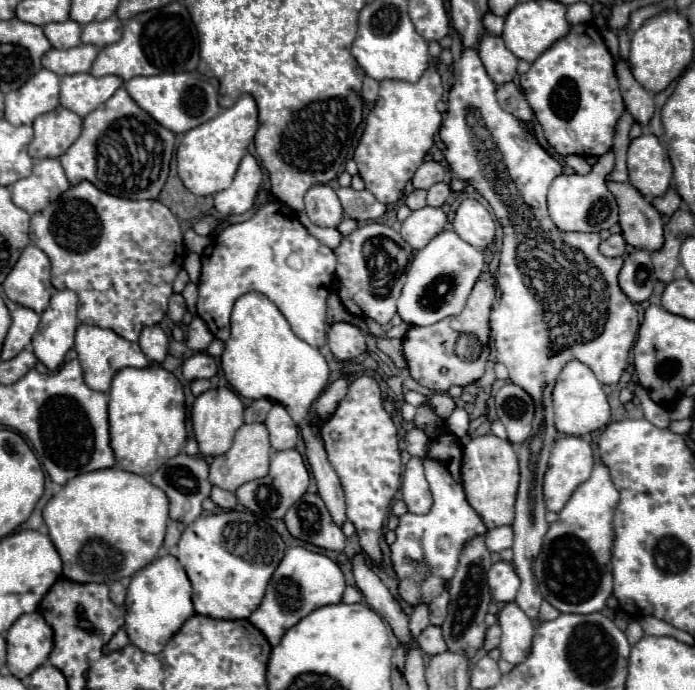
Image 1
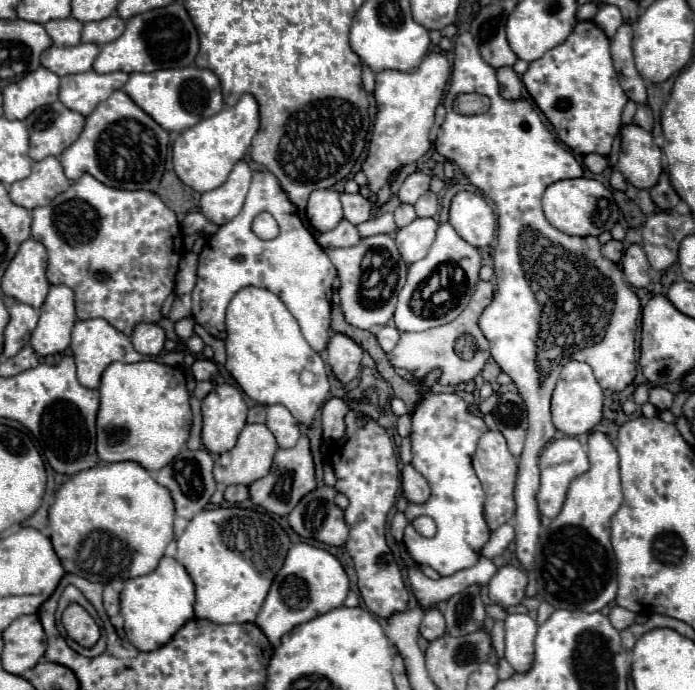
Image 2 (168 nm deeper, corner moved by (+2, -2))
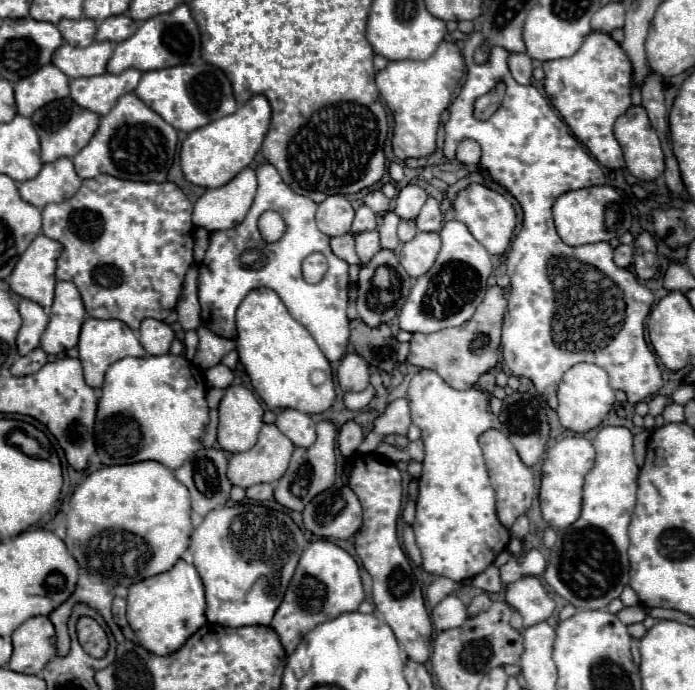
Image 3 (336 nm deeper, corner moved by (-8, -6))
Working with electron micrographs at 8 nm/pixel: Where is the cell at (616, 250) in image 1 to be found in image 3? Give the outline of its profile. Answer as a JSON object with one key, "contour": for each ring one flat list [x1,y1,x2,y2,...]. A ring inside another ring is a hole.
{"contour":[[617,246,615,248,615,264,627,268,633,262,633,246]]}

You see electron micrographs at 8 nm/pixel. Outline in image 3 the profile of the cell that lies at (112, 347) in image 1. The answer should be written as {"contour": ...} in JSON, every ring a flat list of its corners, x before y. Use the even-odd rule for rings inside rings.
{"contour":[[89,318,83,322,77,350,79,350,79,360,81,360,83,372,85,372,85,382,91,388,103,386,103,378,105,378,105,372,111,366,111,362,117,362,119,358,125,358,125,356,135,356,135,358,145,356,143,346,139,344,135,332,129,326,123,326,123,322,119,322,119,320,97,320,97,318]]}

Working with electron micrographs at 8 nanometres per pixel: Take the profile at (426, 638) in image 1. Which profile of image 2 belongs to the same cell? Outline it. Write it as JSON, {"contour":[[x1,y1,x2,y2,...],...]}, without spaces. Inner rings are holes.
{"contour":[[429,608,423,622,421,622,421,634,427,638,427,640,435,640,439,636,445,634,445,618,441,614,439,608]]}

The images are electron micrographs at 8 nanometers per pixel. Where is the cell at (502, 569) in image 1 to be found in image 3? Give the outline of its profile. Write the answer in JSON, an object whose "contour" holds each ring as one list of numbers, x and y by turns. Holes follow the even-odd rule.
{"contour":[[523,576,517,582,507,584,505,600,523,616,525,628,547,620,555,610,555,602,547,596,537,576]]}

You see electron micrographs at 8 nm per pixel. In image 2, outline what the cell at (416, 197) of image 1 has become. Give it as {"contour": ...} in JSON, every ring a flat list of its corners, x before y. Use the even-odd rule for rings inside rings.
{"contour":[[401,204,395,212,393,212,393,216,395,216,395,224,397,224,397,228,403,228,403,226,407,226,409,222,413,222,417,216,415,216,415,210,413,210,413,206,411,204]]}

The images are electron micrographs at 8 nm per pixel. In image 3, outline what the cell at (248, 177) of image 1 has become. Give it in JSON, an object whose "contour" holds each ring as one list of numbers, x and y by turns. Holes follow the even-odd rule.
{"contour":[[245,168,221,188,207,190,193,210,193,224,209,232,231,230,247,216,257,192,253,168]]}

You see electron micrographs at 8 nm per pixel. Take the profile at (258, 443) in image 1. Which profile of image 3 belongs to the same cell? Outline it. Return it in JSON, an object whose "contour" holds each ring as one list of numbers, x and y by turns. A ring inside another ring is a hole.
{"contour":[[263,424,257,444,247,452,239,452,239,454,231,456,227,478,229,478,231,484,241,486,241,488,255,486,255,484,261,484,261,482,273,484,285,474,285,470,289,466,289,460,291,460,293,448,295,448,293,442,287,436,283,436,275,424]]}

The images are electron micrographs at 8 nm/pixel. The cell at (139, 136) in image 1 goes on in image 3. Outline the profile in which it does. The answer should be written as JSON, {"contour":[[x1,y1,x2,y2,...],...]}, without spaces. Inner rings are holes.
{"contour":[[133,92,119,98,115,108,101,118,101,124,91,142,73,158,79,178,95,178,99,174,111,174,123,180,141,182,165,182,173,164,177,148,177,130,169,126,159,114,147,108]]}

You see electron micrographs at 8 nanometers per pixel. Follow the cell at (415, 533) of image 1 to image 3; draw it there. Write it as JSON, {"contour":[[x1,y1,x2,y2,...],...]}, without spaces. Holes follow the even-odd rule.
{"contour":[[419,370,409,384,407,402,411,408,413,424,421,428,421,440,425,444,423,474,419,478,419,498,417,498,417,516,413,522,413,532,417,546,423,556,423,568,431,574,451,578,455,582,475,578,487,566,493,564,499,552,503,552,511,540,507,528,503,528,495,514,495,490,487,476,485,458,479,446,479,436,491,428,501,428,497,416,489,410,489,394,469,388,455,390,433,370]]}

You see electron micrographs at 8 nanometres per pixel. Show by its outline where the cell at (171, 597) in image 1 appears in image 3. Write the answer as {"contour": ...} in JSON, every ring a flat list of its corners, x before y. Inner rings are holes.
{"contour":[[179,560,169,572,145,578,129,586,127,620,143,648,153,654,173,654,205,622,205,592,195,566]]}

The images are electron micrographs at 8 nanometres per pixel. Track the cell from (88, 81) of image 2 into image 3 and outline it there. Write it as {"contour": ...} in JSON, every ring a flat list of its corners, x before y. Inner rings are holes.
{"contour":[[125,70,123,74,77,78,69,82,71,98,77,106,91,110,99,116,105,116,123,94,133,92,137,88,139,78,141,78,139,70]]}

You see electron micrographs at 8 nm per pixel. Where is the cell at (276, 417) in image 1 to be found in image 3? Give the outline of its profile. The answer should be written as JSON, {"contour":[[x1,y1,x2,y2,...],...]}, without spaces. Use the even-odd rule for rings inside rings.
{"contour":[[283,410,277,414,275,426,301,448,309,448,315,442,315,422,299,410]]}

